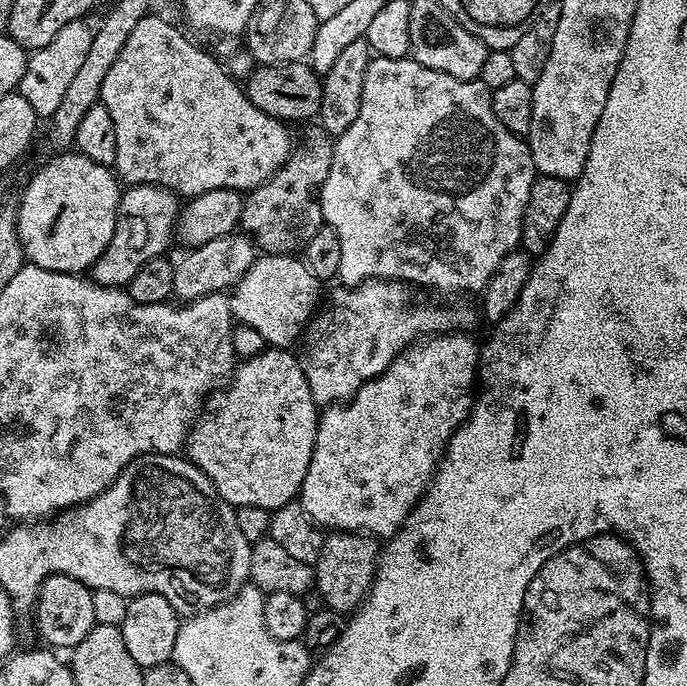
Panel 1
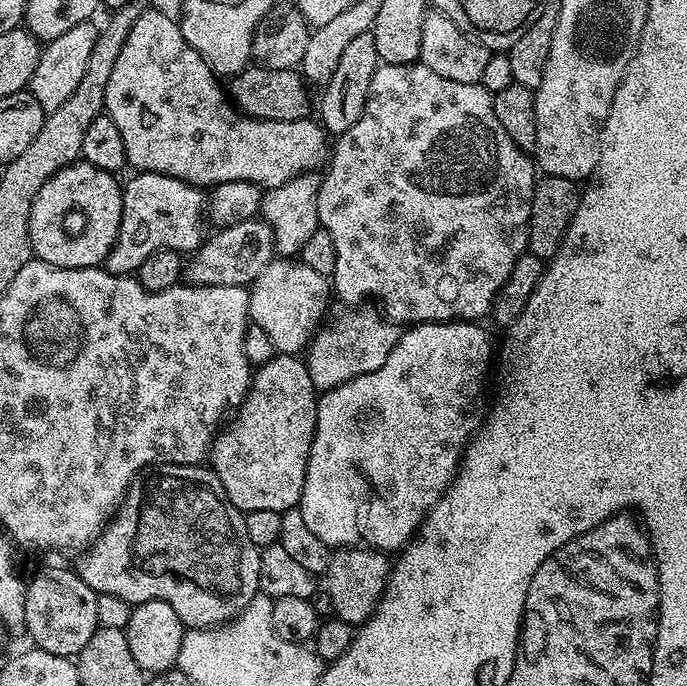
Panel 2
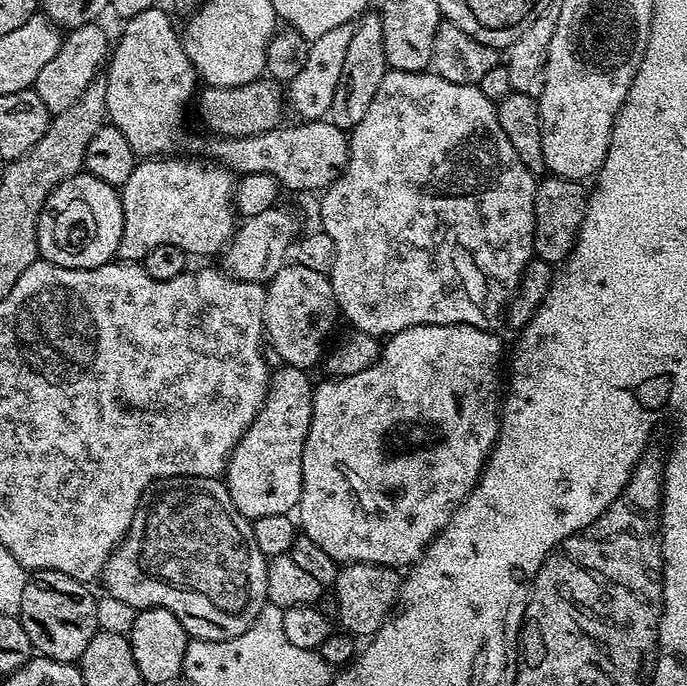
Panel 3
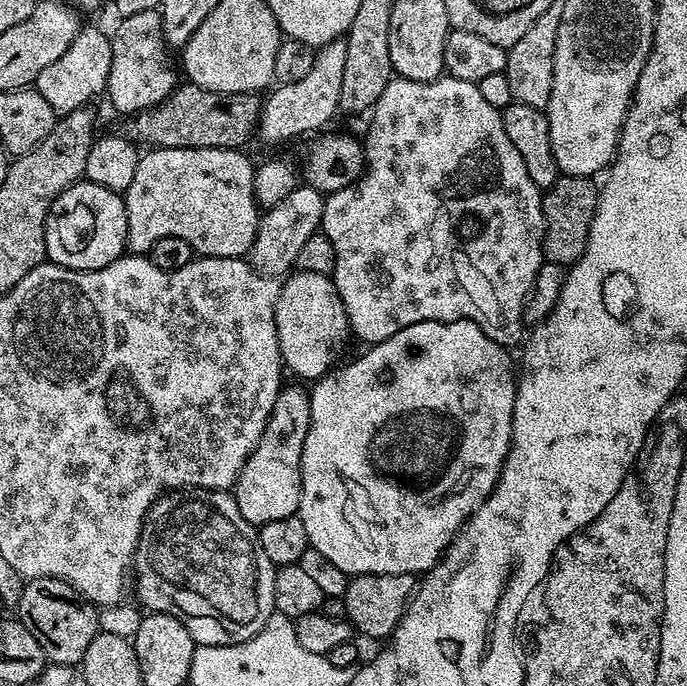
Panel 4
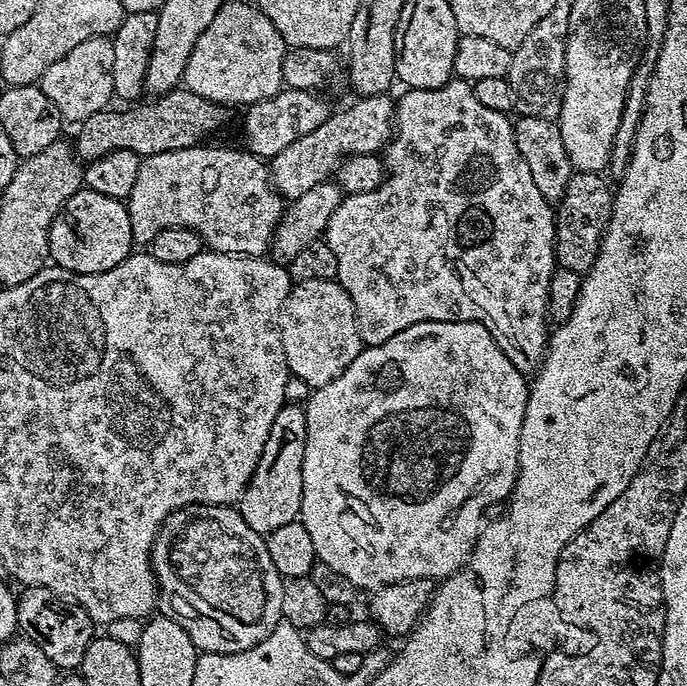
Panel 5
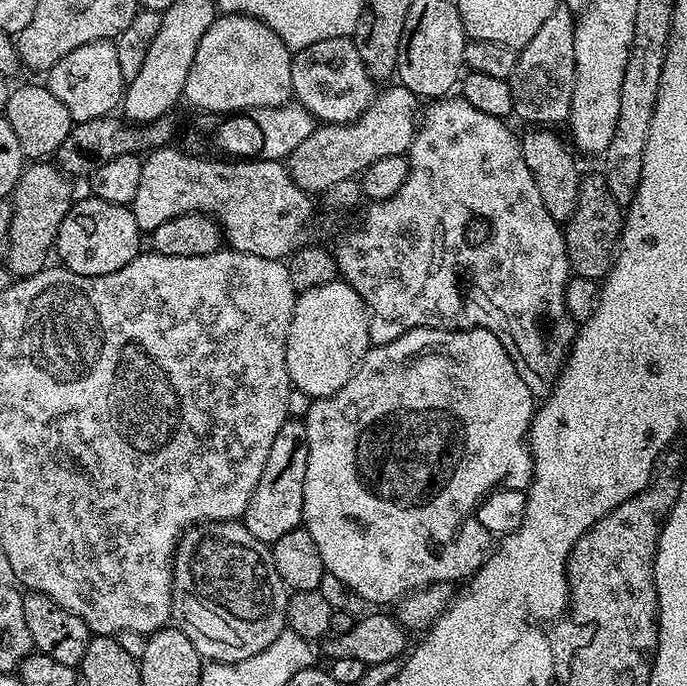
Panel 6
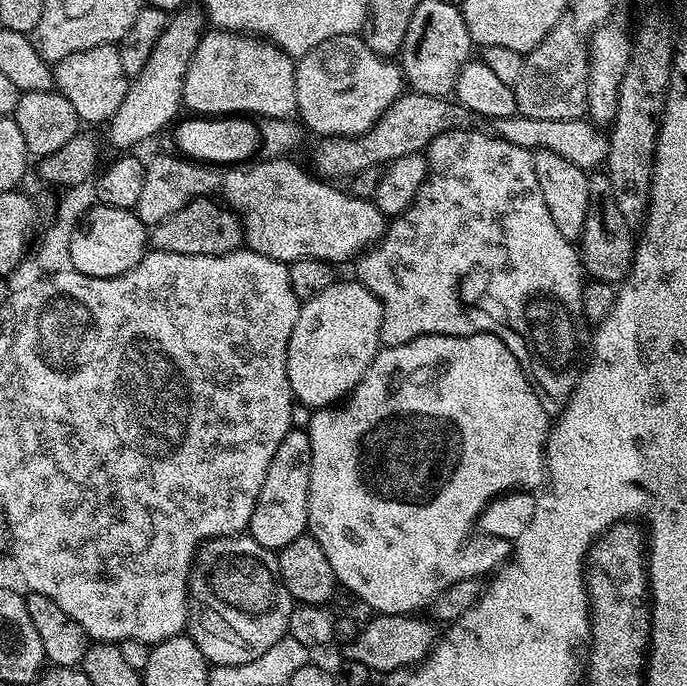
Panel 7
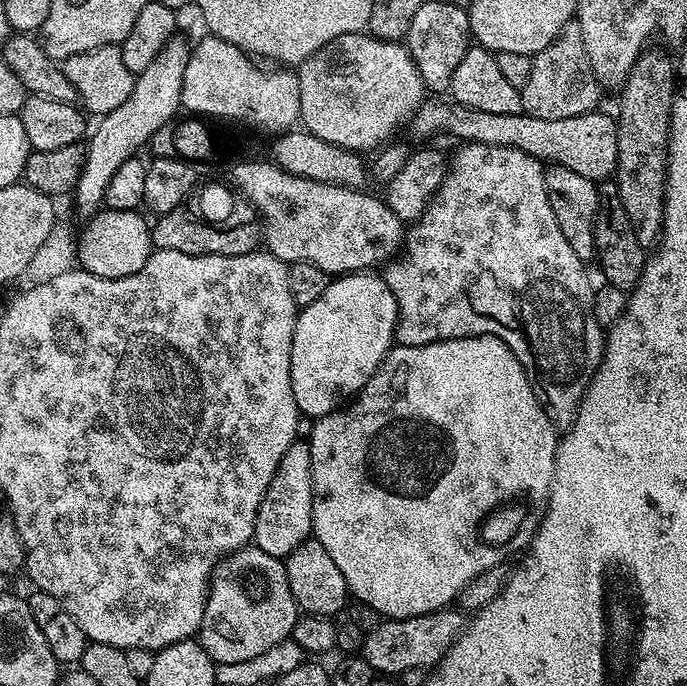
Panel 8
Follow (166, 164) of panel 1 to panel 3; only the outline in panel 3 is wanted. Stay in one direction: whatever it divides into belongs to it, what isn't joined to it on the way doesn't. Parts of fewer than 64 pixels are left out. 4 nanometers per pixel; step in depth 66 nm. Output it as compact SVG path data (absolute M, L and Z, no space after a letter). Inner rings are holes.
M157 6L150 10L142 10L142 14L134 14L129 20L123 21L124 29L120 32L120 41L115 41L114 47L110 52L110 59L106 64L106 110L108 111L108 120L118 130L122 130L122 134L126 138L126 142L130 142L130 146L136 151L137 157L140 158L168 158L173 155L172 152L180 144L180 139L184 136L184 111L188 108L188 103L193 103L194 97L198 92L198 77L194 66L190 62L190 58L186 58L186 50L184 42L178 28L172 25L172 20L162 10L163 7ZM321 118L319 120L305 120L295 122L287 128L271 128L269 132L254 134L253 136L238 136L235 138L209 139L207 155L211 159L221 163L225 168L232 169L233 173L249 176L250 174L270 174L279 182L281 189L292 192L316 192L319 193L329 188L332 183L346 170L348 161L349 133L345 129L334 126L331 120Z

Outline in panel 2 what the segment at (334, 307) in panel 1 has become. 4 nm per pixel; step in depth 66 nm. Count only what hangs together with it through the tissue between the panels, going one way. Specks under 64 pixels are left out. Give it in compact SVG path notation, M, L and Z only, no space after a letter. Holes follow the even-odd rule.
M344 306L341 312L333 311L321 324L306 349L306 363L310 382L321 393L342 386L370 370L378 370L386 362L386 354L396 345L397 325L389 322L379 311L371 312L368 306Z

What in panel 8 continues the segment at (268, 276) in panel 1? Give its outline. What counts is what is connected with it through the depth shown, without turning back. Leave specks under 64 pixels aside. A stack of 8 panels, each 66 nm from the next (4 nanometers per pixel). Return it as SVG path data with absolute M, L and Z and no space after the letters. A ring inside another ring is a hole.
M376 274L341 275L329 283L318 302L299 309L290 350L290 382L301 413L328 416L359 394L392 351L398 321L398 302Z

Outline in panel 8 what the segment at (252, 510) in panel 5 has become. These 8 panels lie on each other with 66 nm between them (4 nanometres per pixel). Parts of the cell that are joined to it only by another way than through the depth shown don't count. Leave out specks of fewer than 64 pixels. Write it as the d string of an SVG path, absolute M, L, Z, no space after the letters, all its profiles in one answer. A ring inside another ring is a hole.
M298 438L283 455L282 462L262 502L252 535L255 547L266 554L287 558L304 540L312 536L312 463L307 439Z

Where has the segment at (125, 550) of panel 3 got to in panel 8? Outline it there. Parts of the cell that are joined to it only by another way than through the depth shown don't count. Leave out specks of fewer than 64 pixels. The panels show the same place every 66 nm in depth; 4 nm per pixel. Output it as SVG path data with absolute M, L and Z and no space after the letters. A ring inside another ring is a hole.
M255 546L240 548L220 561L210 581L198 642L216 664L246 662L289 639L297 619L284 560Z

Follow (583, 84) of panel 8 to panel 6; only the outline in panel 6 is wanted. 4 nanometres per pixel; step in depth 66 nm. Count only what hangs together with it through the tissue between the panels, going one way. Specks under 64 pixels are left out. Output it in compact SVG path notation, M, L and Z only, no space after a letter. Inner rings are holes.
M563 6L556 8L546 22L542 22L538 34L526 42L526 46L516 53L516 65L514 74L510 74L507 80L512 95L512 111L515 119L525 120L528 126L560 126L568 119L570 106L574 98L574 86L576 85L576 63L574 62L574 30L577 17L569 8Z

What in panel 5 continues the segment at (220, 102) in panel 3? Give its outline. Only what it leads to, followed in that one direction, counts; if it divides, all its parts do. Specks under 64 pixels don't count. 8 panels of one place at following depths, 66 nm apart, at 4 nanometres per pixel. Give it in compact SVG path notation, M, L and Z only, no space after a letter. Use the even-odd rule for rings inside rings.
M183 86L149 101L149 104L140 102L135 106L124 106L121 112L105 110L79 121L74 147L81 161L97 160L114 150L134 150L134 154L143 158L166 154L170 150L194 148L203 145L207 136L222 131L228 124L229 105L198 98L198 94Z

